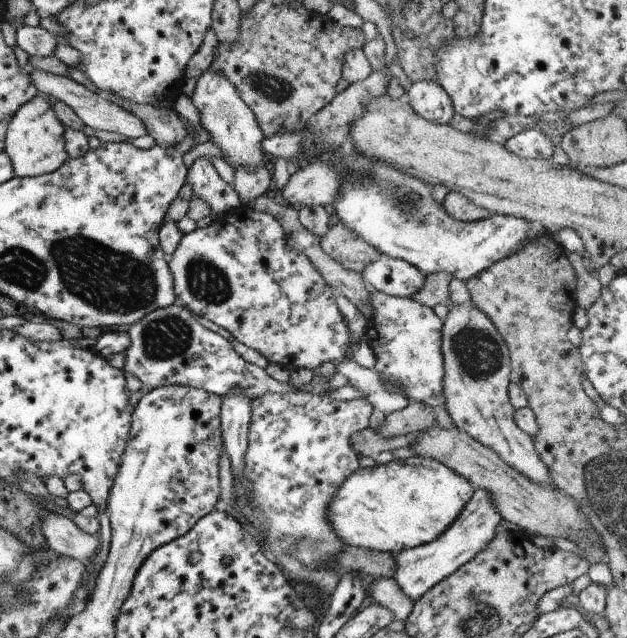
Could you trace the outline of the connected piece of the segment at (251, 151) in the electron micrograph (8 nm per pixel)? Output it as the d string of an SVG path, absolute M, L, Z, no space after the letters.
M206 70L202 72L195 83L191 95L186 95L190 103L196 107L200 115L200 127L208 133L210 141L216 149L222 151L222 158L234 171L236 167L270 167L270 162L260 151L260 141L264 139L253 113L247 105L236 95L230 81L222 75Z

